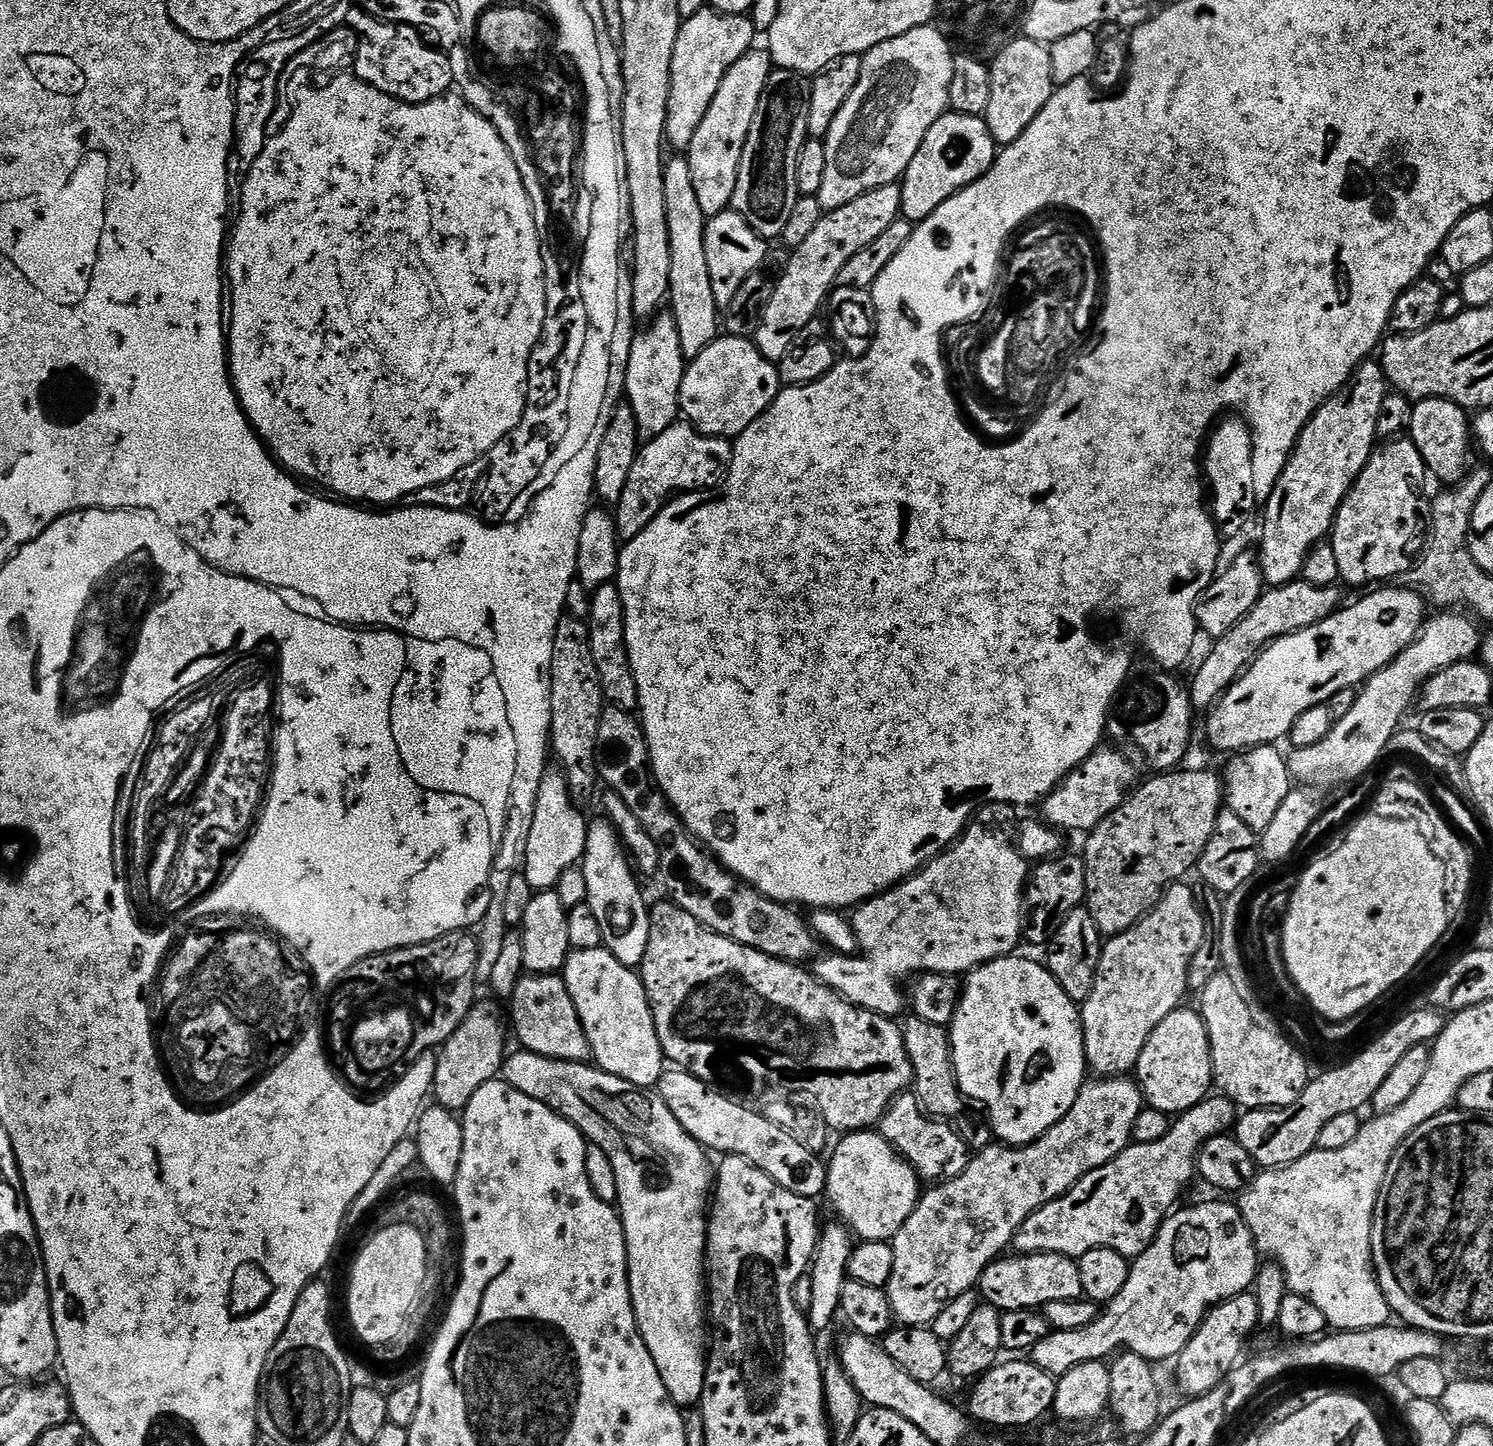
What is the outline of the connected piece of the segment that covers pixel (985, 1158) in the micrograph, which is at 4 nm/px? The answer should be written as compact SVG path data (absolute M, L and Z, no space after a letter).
M1122 1076L1085 1079L1084 1085L1080 1088L1078 1098L1074 1098L1074 1106L1070 1106L1068 1113L1054 1126L1050 1126L1050 1130L1046 1130L1046 1134L1042 1134L1042 1138L1038 1138L1032 1144L1023 1146L1005 1146L999 1142L992 1142L989 1148L982 1149L977 1156L975 1153L969 1159L966 1170L962 1174L958 1174L958 1178L948 1180L945 1184L929 1187L916 1203L914 1214L910 1214L910 1218L906 1218L902 1230L898 1230L898 1234L893 1236L890 1241L894 1250L894 1270L886 1291L890 1298L893 1317L901 1325L909 1328L928 1326L931 1325L934 1318L938 1318L938 1314L942 1314L944 1305L949 1304L954 1298L958 1298L958 1294L973 1291L979 1285L980 1275L988 1269L988 1265L993 1260L997 1259L1005 1251L1005 1249L1003 1250L1004 1247L1007 1249L1011 1245L1012 1239L1016 1237L1016 1231L1022 1226L1022 1222L1026 1222L1026 1218L1030 1214L1034 1214L1039 1208L1045 1208L1049 1202L1056 1200L1059 1196L1065 1196L1079 1180L1086 1178L1086 1174L1106 1166L1106 1162L1118 1158L1118 1154L1122 1154L1122 1150L1126 1150L1128 1145L1133 1143L1134 1122L1138 1122L1138 1114L1145 1106L1144 1096L1140 1092L1140 1085L1136 1083L1135 1079Z

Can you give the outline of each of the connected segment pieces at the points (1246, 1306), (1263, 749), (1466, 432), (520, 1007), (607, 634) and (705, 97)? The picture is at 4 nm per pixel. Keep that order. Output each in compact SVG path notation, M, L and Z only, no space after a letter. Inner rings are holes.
M1251 1291L1223 1300L1221 1304L1210 1309L1190 1342L1186 1342L1186 1346L1174 1360L1176 1384L1188 1395L1185 1397L1204 1396L1216 1387L1217 1391L1227 1381L1229 1372L1241 1363L1242 1356L1232 1351L1242 1347L1251 1338L1252 1331L1260 1327L1259 1304Z
M1259 744L1256 748L1249 748L1239 754L1233 755L1228 764L1228 769L1222 772L1224 786L1224 804L1227 811L1238 814L1250 830L1262 833L1274 814L1286 802L1286 794L1290 794L1294 787L1292 774L1288 769L1285 753L1279 752L1276 744Z
M1433 398L1419 401L1412 409L1410 439L1418 446L1418 454L1422 454L1424 465L1429 473L1441 480L1444 486L1455 486L1470 471L1468 455L1474 452L1474 432L1470 427L1470 416L1465 409L1453 400Z
M563 975L521 976L510 998L510 1004L510 1028L515 1039L516 1036L520 1039L519 1047L523 1051L570 1062L587 1061L591 1057L592 1051L586 1038L586 1030L582 1030L578 1010L574 1010L574 1001L570 999L570 990L566 990Z
M615 583L597 588L592 593L590 614L586 623L590 630L590 654L594 654L594 666L598 666L600 689L604 691L605 701L618 708L635 709L640 702L638 686L634 682L634 670L630 666L626 650L622 594L616 589Z
M709 6L698 10L698 14L687 17L678 30L678 42L674 42L674 58L670 62L670 102L668 103L668 117L664 135L667 143L676 150L687 150L690 142L694 142L694 134L702 118L706 118L706 110L710 110L710 102L714 102L714 94L718 94L718 86L722 86L722 78L742 58L742 54L753 51L752 44L758 36L758 29L754 27L748 16L731 16L722 14Z

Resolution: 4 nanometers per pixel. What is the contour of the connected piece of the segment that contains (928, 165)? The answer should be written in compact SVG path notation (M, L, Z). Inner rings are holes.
M947 111L930 126L918 154L910 162L899 181L902 202L900 214L905 220L919 222L934 214L942 202L957 196L963 188L982 178L996 161L998 145L990 134L983 116L967 116L961 112Z

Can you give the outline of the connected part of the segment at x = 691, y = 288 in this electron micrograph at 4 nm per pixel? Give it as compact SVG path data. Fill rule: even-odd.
M683 155L669 159L664 165L666 182L666 226L670 226L670 311L682 338L685 361L691 362L718 336L718 309L714 286L710 286L710 266L706 266L704 226L706 217L694 194L694 178Z

